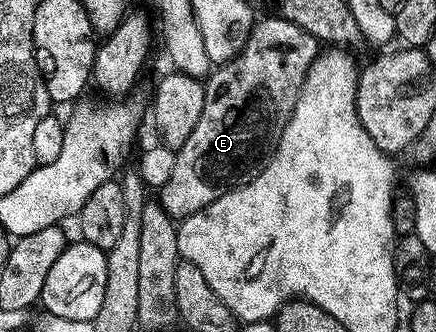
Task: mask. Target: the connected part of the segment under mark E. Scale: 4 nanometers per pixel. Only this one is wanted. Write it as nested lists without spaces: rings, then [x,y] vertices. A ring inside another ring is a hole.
[[[281,17],[259,18],[250,30],[242,52],[235,59],[230,59],[211,70],[204,83],[204,113],[200,113],[200,121],[196,121],[196,129],[192,129],[188,141],[184,141],[184,145],[177,148],[172,177],[168,177],[166,184],[160,188],[162,208],[175,221],[187,219],[192,213],[203,211],[205,207],[212,205],[212,201],[224,197],[224,193],[242,187],[249,179],[254,179],[261,173],[278,147],[280,137],[294,112],[298,96],[302,93],[308,69],[319,53],[320,40],[312,33],[300,30],[292,21]]]

